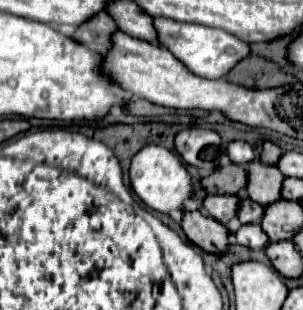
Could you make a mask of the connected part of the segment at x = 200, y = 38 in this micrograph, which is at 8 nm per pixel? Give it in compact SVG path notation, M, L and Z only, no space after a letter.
M154 18L154 28L156 28L156 42L168 48L176 56L176 60L186 64L186 68L192 74L202 78L222 78L236 62L244 60L250 52L246 42L238 40L236 36L224 30L216 30L200 24L184 24L170 18Z

